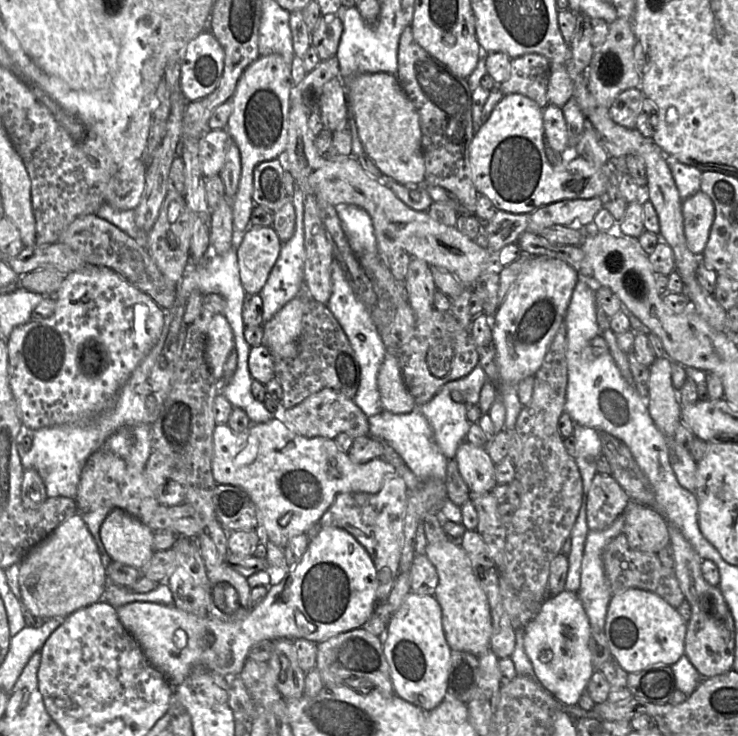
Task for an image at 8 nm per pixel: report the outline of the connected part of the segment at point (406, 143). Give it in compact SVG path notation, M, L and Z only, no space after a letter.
M383 72L356 74L345 81L345 89L349 110L355 119L364 151L374 161L385 180L394 180L405 186L426 184L419 115L396 75Z

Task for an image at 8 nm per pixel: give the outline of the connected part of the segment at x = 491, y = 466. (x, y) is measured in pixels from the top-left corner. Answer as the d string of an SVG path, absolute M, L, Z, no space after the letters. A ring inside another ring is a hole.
M464 440L459 444L454 459L471 492L489 493L496 486L495 464L485 448Z

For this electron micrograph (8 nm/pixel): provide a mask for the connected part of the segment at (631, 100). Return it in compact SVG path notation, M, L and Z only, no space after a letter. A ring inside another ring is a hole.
M640 86L622 92L609 108L611 119L622 127L635 129L644 97Z

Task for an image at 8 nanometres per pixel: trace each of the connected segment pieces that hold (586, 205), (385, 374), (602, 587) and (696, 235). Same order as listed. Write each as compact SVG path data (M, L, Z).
M600 197L551 203L529 214L526 231L539 235L543 229L553 225L568 226L574 229L591 228L595 215L602 208Z
M388 352L379 369L377 384L381 404L385 411L393 414L405 414L418 407L404 383L397 357Z
M624 514L605 530L589 530L582 559L578 596L589 618L591 628L604 630L612 591L606 579L601 555L607 543L623 533Z
M699 190L682 202L684 235L689 250L701 256L715 218L715 208L711 198Z

